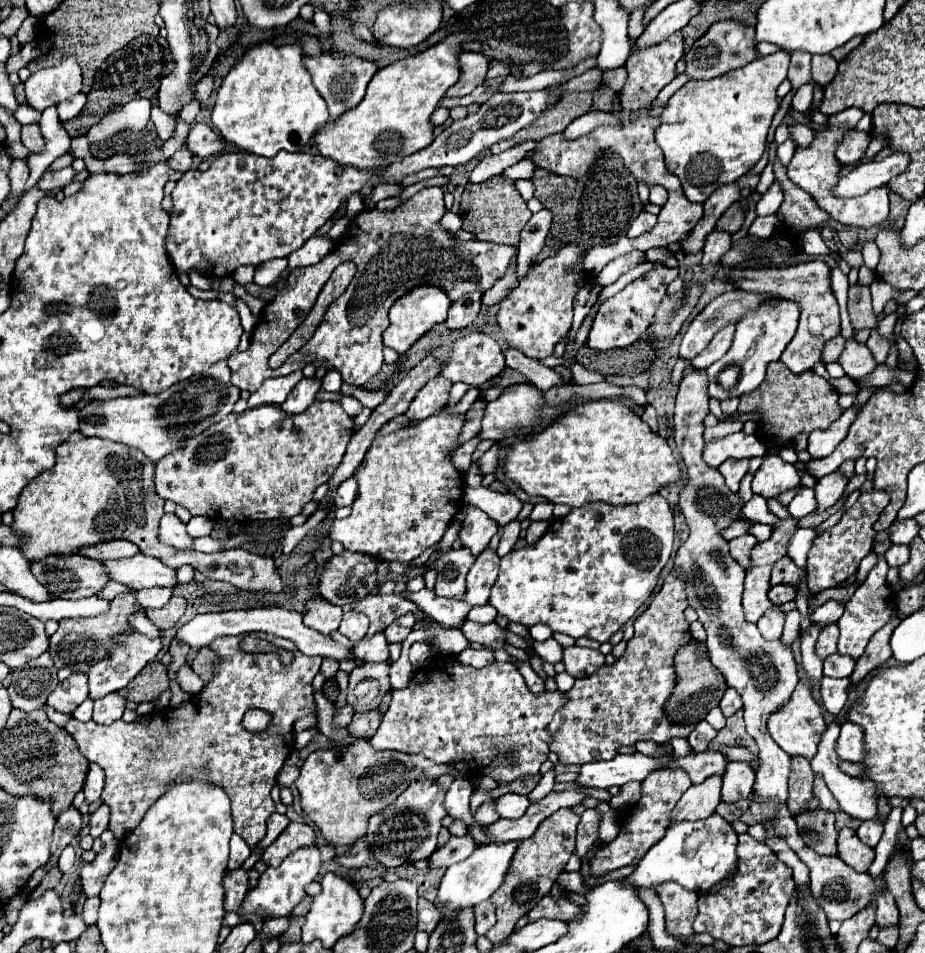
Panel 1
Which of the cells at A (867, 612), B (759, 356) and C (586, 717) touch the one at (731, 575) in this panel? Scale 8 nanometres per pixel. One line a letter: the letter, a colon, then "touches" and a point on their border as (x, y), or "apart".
A: apart
B: touches (707, 384)
C: touches (686, 583)

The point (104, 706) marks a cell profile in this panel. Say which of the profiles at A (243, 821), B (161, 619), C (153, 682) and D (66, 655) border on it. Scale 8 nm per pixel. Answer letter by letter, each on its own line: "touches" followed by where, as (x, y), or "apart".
A: touches (105, 724)
B: apart
C: touches (121, 696)
D: apart

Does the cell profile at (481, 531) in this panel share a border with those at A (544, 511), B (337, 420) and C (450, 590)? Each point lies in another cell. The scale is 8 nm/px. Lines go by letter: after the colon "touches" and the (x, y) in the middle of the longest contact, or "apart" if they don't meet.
A: apart
B: apart
C: touches (470, 550)

